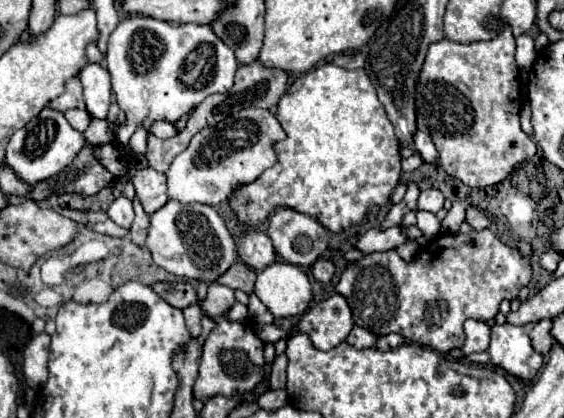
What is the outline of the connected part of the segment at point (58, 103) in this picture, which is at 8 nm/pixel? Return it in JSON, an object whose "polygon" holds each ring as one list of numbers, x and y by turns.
{"polygon":[[73,78,69,80,69,84,65,86,65,92,55,98,49,108,53,110,59,110,59,112,67,112,71,108,81,108,85,110,85,102,83,102,83,86,81,86,81,80,79,78]]}

